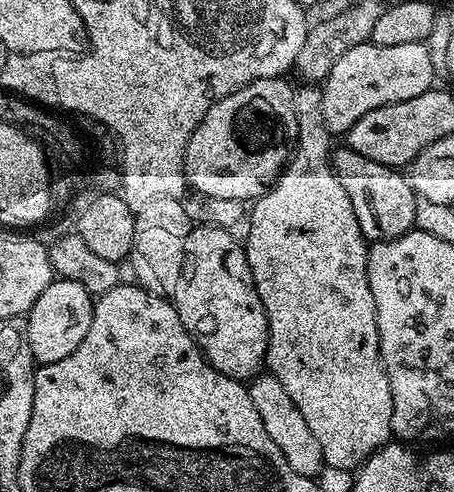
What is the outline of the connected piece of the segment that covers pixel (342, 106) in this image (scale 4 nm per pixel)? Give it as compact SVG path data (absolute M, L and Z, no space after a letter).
M420 41L399 43L396 47L367 43L352 47L352 51L344 51L321 86L326 128L331 134L345 135L352 123L364 119L368 111L424 95L424 91L435 84L434 72L436 66L430 58L430 50Z

